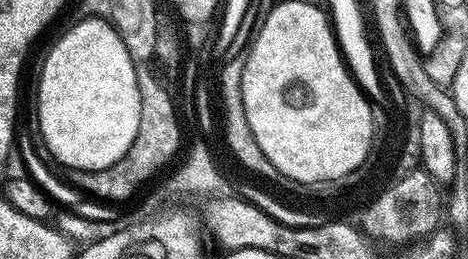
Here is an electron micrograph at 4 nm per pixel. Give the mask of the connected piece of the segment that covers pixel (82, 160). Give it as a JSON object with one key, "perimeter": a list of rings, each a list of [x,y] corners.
{"perimeter":[[[84,18],[80,20],[77,26],[70,27],[53,44],[52,51],[45,56],[44,67],[40,70],[40,134],[44,137],[41,139],[43,145],[47,146],[49,155],[53,159],[56,157],[61,162],[61,167],[69,170],[101,170],[102,168],[110,168],[110,164],[114,164],[118,160],[122,160],[122,156],[126,156],[130,144],[134,144],[134,136],[138,136],[138,120],[142,112],[140,89],[136,79],[136,67],[137,63],[133,62],[130,52],[126,52],[126,44],[122,44],[116,29],[100,18]]]}

